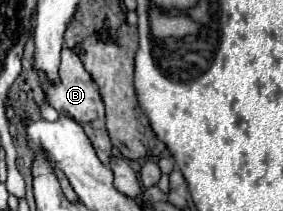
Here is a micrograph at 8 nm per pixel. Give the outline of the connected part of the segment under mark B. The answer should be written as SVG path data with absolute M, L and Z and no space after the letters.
M63 49L61 51L61 67L59 67L59 81L57 83L49 83L47 79L43 79L43 93L47 97L47 103L59 111L61 115L65 117L71 117L75 119L87 133L87 137L91 139L93 147L97 149L97 157L109 165L109 159L111 159L111 151L113 151L113 145L111 145L111 139L107 135L107 129L105 129L105 113L103 113L103 101L101 101L101 95L99 95L99 87L97 83L91 79L91 75L85 71L79 55L73 51L73 49Z

